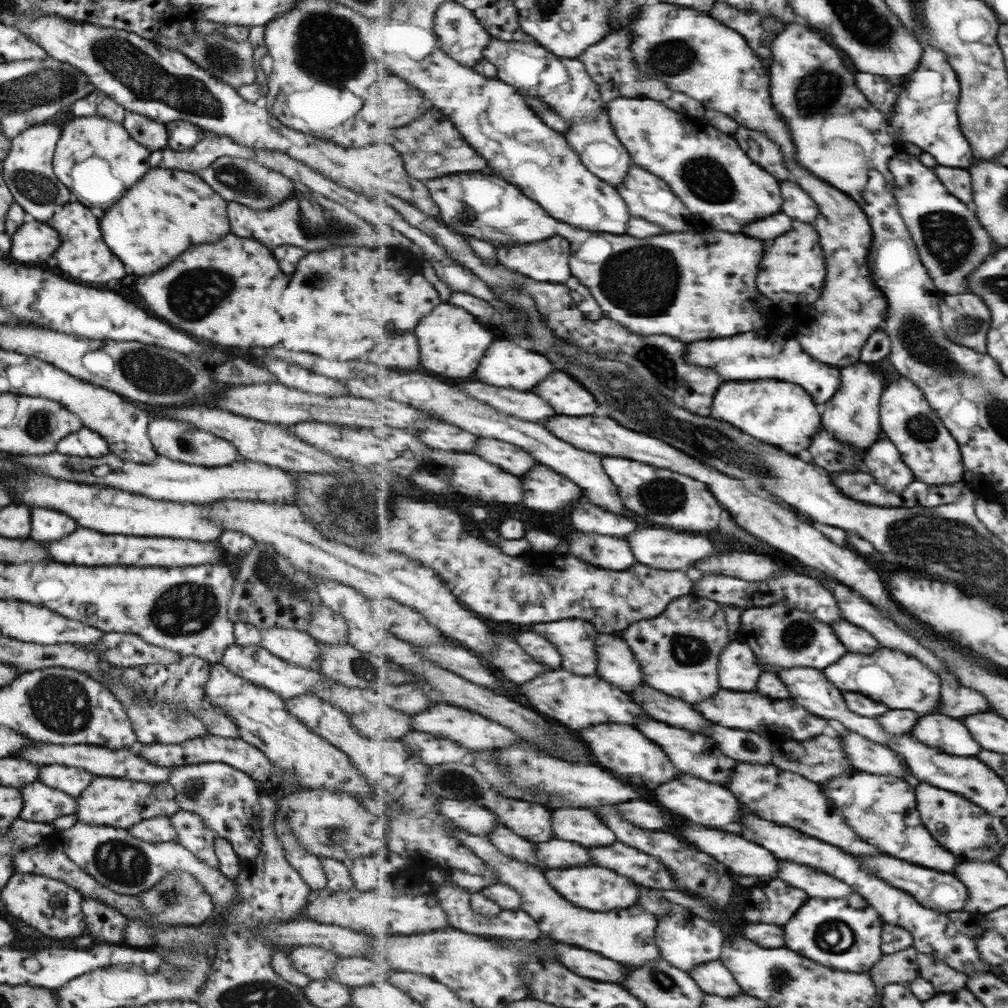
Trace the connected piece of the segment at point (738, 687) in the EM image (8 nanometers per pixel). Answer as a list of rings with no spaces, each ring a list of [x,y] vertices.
[[[739,638],[724,648],[720,656],[721,686],[735,692],[753,692],[757,690],[761,664],[750,644],[743,643]]]

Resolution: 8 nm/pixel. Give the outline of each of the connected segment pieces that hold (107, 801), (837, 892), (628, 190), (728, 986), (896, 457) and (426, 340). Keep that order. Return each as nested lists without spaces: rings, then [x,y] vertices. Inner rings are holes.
[[[95,778],[77,796],[76,820],[85,824],[105,825],[128,829],[141,820],[156,816],[169,816],[180,808],[174,799],[174,790],[168,783],[131,782],[121,778]]]
[[[785,862],[785,868],[781,868],[779,878],[785,880],[787,884],[793,884],[795,888],[809,892],[809,896],[817,896],[817,898],[848,899],[847,896],[853,896],[855,892],[843,880],[837,880],[835,876],[829,876],[821,870],[797,862]]]
[[[633,164],[631,171],[628,172],[627,179],[615,187],[624,197],[632,216],[655,222],[655,224],[662,226],[667,233],[693,230],[693,218],[695,217],[689,207],[680,199],[680,196],[672,191],[668,182],[647,169]]]
[[[720,960],[701,964],[695,970],[691,970],[690,974],[707,994],[727,998],[745,993],[735,976]]]
[[[883,435],[873,447],[868,449],[864,458],[864,468],[874,481],[887,490],[905,490],[913,481],[913,470],[902,459],[902,454],[893,440]]]
[[[442,302],[427,318],[420,320],[421,328],[413,329],[421,340],[421,364],[425,366],[427,362],[427,370],[447,374],[449,378],[463,378],[475,372],[479,360],[485,356],[487,348],[495,340],[495,336],[479,322],[477,316],[469,314],[465,308],[459,306]]]

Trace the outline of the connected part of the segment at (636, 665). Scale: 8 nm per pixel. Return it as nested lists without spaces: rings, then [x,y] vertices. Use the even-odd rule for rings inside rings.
[[[597,633],[596,651],[598,652],[598,675],[617,686],[621,686],[625,692],[634,691],[641,685],[647,685],[640,660],[636,659],[629,643],[617,634]]]

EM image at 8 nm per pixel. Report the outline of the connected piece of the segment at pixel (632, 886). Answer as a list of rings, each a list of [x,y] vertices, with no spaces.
[[[581,865],[568,869],[549,869],[546,877],[561,896],[573,905],[592,912],[610,912],[616,909],[630,908],[637,904],[641,897],[641,887],[633,879],[621,876],[610,868],[599,865]]]

